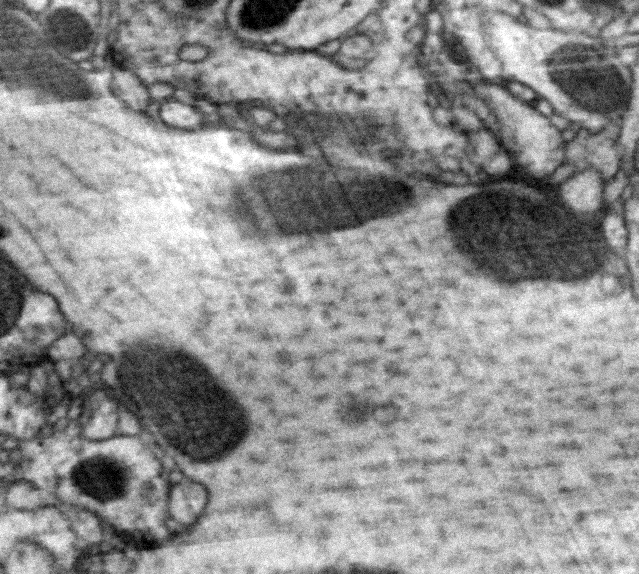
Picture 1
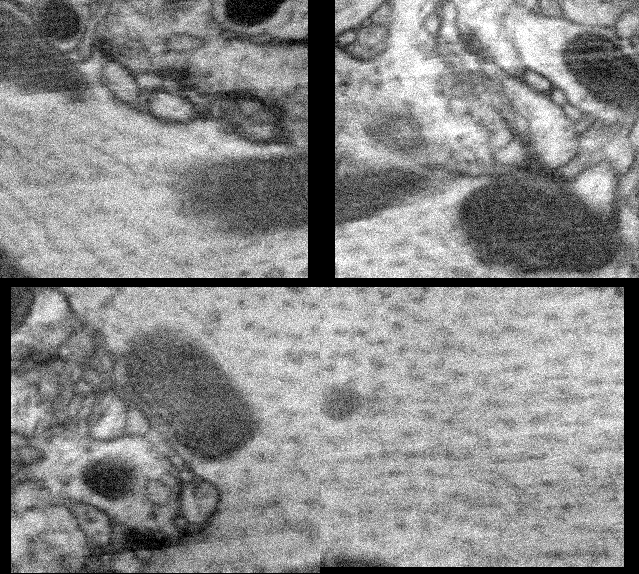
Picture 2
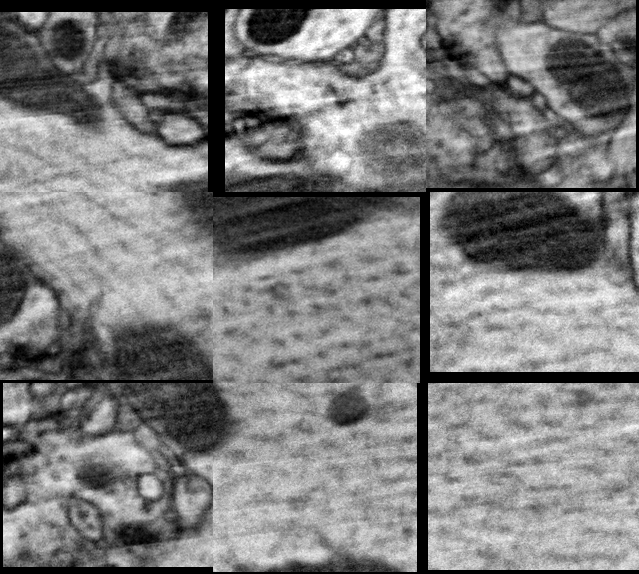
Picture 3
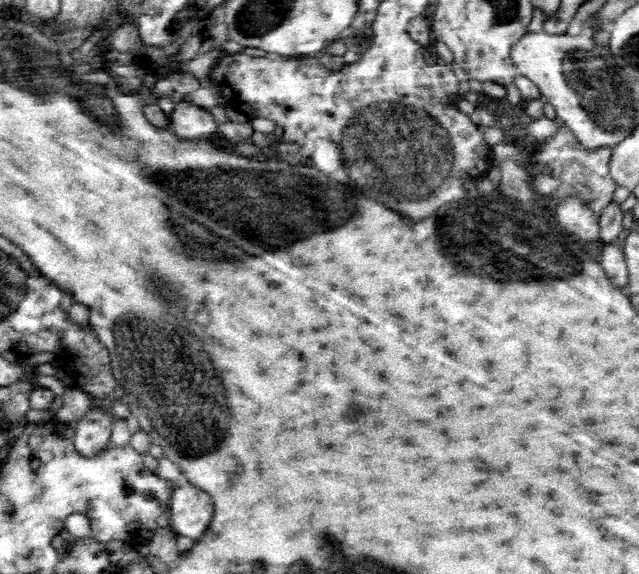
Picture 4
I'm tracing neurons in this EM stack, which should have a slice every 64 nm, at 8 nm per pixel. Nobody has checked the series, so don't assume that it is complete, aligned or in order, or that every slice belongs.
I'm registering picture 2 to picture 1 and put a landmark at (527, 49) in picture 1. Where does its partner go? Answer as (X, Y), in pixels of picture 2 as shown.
(542, 39)

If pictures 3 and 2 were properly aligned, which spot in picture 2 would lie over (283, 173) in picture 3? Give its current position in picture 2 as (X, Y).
(260, 156)

